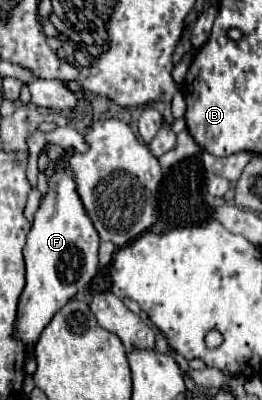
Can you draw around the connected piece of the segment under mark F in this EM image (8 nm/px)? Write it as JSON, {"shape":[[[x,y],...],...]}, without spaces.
{"shape":[[[65,149],[63,165],[49,177],[47,195],[35,213],[27,245],[23,249],[27,265],[27,285],[19,299],[17,311],[17,337],[25,345],[37,343],[41,331],[47,327],[51,317],[97,273],[99,267],[99,233],[95,231],[91,217],[87,215],[79,193],[75,191],[75,179],[65,171],[67,159],[73,149]]]}

